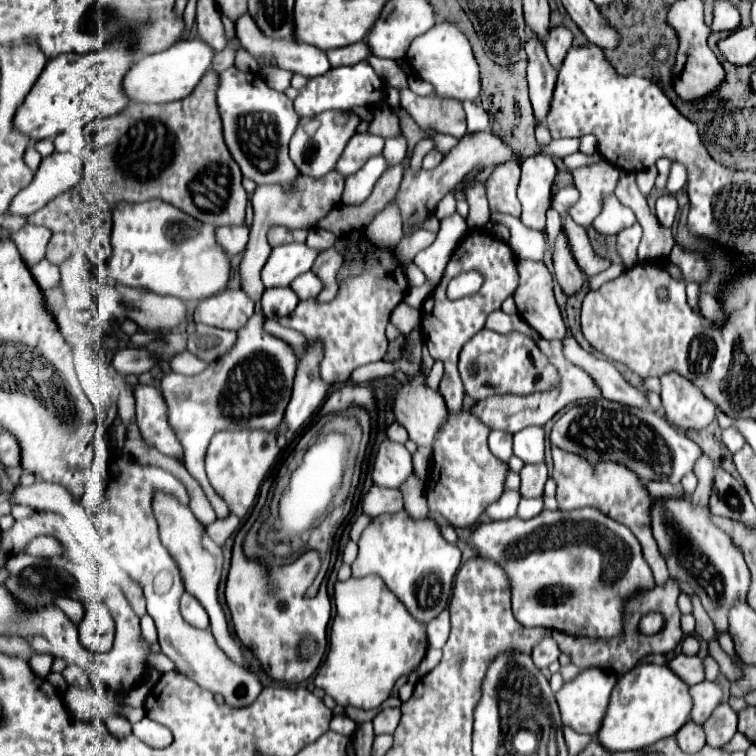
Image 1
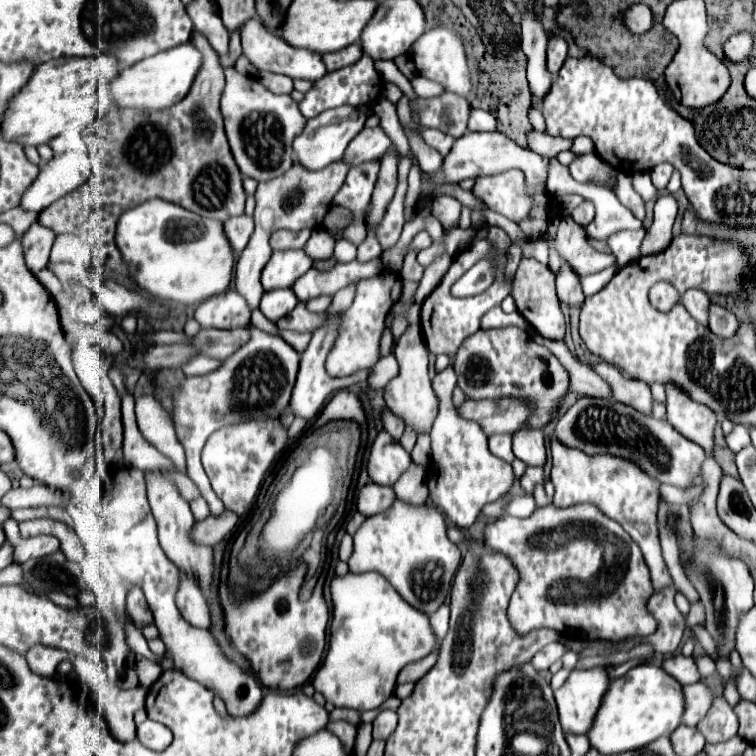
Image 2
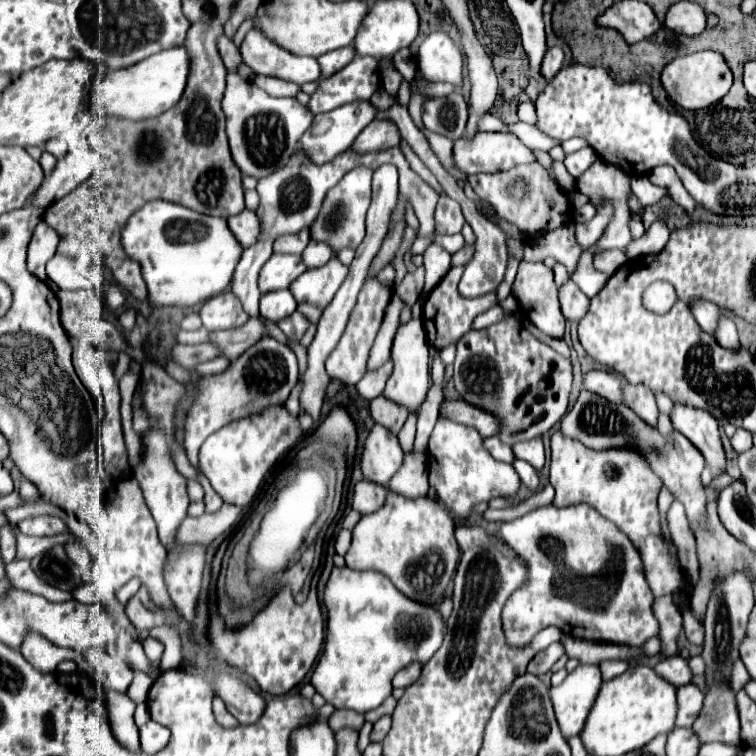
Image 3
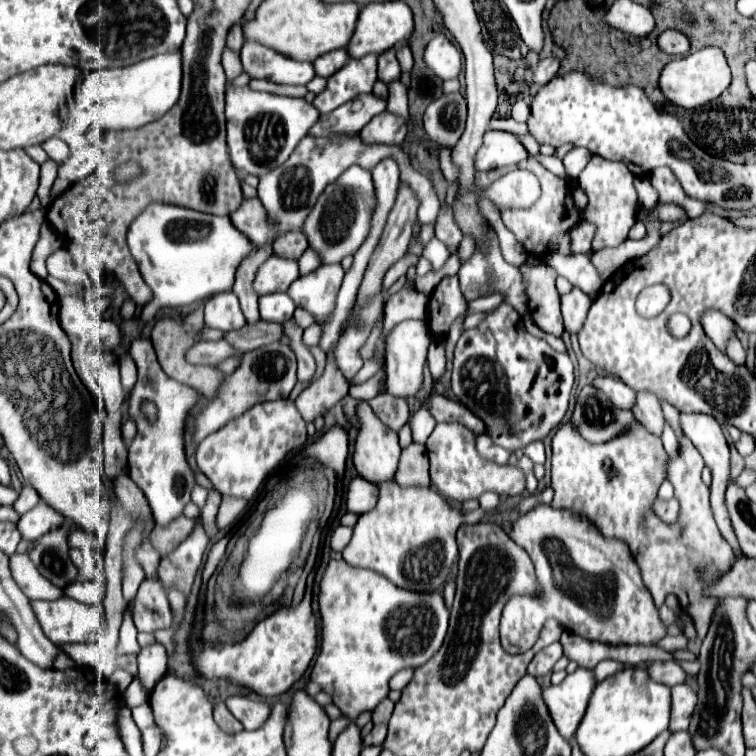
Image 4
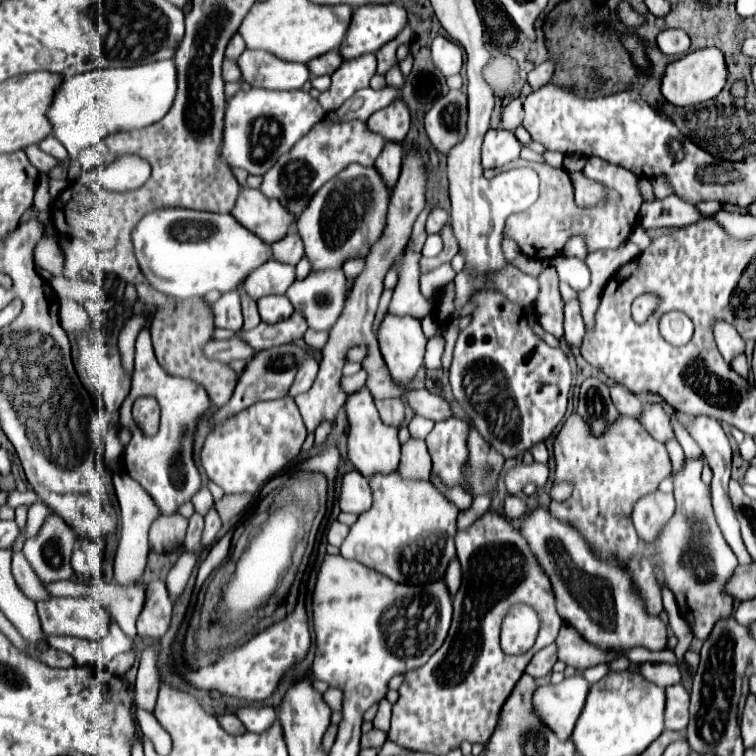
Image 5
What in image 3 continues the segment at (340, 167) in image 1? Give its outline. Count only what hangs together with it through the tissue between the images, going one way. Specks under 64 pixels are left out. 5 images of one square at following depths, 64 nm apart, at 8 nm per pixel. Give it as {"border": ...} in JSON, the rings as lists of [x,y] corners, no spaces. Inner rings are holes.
{"border":[[[374,120],[370,122],[354,140],[352,150],[354,152],[380,152],[398,146],[400,142],[400,132],[394,122],[388,120]]]}

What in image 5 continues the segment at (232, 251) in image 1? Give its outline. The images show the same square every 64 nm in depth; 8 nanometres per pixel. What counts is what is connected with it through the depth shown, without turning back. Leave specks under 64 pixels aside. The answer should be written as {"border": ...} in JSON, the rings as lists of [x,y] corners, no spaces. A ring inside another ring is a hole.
{"border":[[[244,188],[232,210],[232,216],[250,232],[254,232],[264,244],[274,244],[284,238],[294,222],[280,204],[268,200],[260,190]]]}

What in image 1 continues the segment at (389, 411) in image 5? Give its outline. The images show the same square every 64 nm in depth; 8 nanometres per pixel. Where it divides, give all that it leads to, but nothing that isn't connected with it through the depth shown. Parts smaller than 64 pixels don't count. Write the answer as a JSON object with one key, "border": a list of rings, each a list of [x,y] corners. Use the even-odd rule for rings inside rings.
{"border":[[[394,422],[394,424],[388,428],[388,438],[390,438],[392,442],[398,442],[398,444],[406,444],[406,440],[408,440],[408,432],[406,432],[406,428],[404,428],[402,424]]]}

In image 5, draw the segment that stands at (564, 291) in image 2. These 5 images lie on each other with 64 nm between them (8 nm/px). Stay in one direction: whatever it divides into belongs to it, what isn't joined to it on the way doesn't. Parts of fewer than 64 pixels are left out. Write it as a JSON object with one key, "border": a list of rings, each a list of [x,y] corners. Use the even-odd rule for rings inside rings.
{"border":[[[568,300],[564,304],[564,338],[570,346],[580,346],[580,340],[584,336],[584,320],[580,312],[580,300]]]}

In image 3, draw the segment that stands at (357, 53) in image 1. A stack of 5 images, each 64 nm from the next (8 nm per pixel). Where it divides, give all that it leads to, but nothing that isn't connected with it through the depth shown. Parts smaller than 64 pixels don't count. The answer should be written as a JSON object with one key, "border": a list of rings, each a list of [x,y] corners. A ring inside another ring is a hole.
{"border":[[[352,46],[328,52],[324,56],[320,56],[320,68],[322,68],[322,76],[332,76],[332,72],[338,72],[340,68],[344,68],[346,64],[352,62],[352,58],[356,56],[356,50]]]}

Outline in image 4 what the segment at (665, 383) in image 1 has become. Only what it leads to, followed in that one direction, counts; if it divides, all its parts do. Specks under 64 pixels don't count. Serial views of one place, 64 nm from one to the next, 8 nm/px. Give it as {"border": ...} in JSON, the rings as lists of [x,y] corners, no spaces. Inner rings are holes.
{"border":[[[680,414],[680,428],[684,432],[686,438],[690,438],[690,442],[698,448],[698,452],[702,454],[706,466],[712,470],[712,494],[710,494],[710,502],[712,502],[712,512],[714,512],[714,518],[716,518],[716,524],[724,536],[724,540],[734,546],[736,552],[740,552],[740,546],[736,544],[736,536],[732,532],[732,526],[728,524],[728,516],[724,512],[724,488],[728,486],[728,480],[730,480],[730,450],[728,450],[728,444],[726,444],[726,438],[720,430],[720,424],[716,422],[714,416],[706,416],[706,414]]]}

